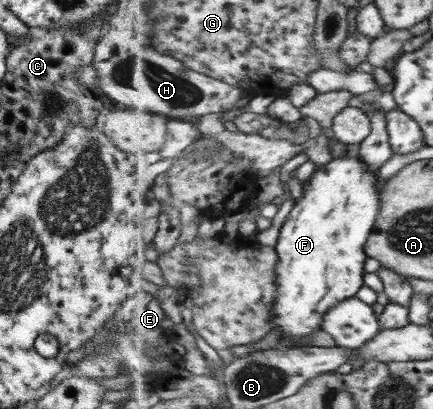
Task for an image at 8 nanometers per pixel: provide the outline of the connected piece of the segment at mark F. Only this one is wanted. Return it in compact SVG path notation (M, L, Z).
M360 146L348 147L342 158L332 159L326 166L318 166L304 185L303 194L295 197L287 220L280 229L275 249L279 256L275 274L279 291L274 301L275 328L282 331L282 339L300 338L323 330L323 320L329 308L356 296L365 285L365 262L369 258L366 243L381 212L379 176L358 158Z

